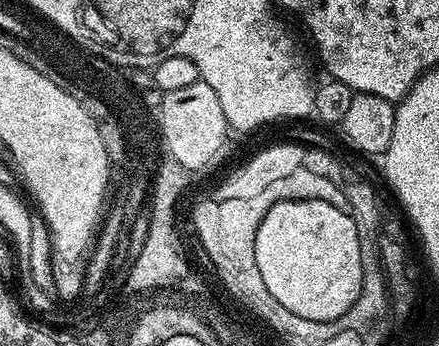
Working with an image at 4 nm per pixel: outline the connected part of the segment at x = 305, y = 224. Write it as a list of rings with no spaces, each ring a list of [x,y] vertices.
[[[306,199],[304,201],[286,201],[274,204],[270,212],[262,220],[254,240],[254,256],[258,271],[261,272],[262,281],[270,290],[270,296],[278,300],[278,304],[288,308],[295,316],[305,317],[306,320],[330,320],[340,309],[349,309],[359,298],[360,286],[363,284],[363,264],[360,262],[358,228],[355,227],[353,215],[347,209],[333,206],[322,200]]]

